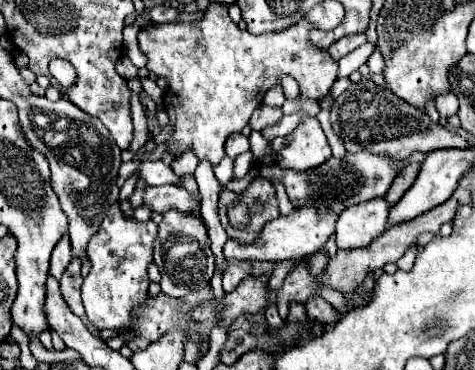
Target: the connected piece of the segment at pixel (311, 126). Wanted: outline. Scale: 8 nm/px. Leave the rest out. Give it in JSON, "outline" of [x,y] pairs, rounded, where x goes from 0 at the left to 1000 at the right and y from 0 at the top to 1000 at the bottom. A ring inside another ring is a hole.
{"outline":[[[644,319],[615,362],[602,368],[598,400],[585,411],[581,438],[589,454],[648,459],[674,449],[699,422],[691,378],[665,319]]]}

